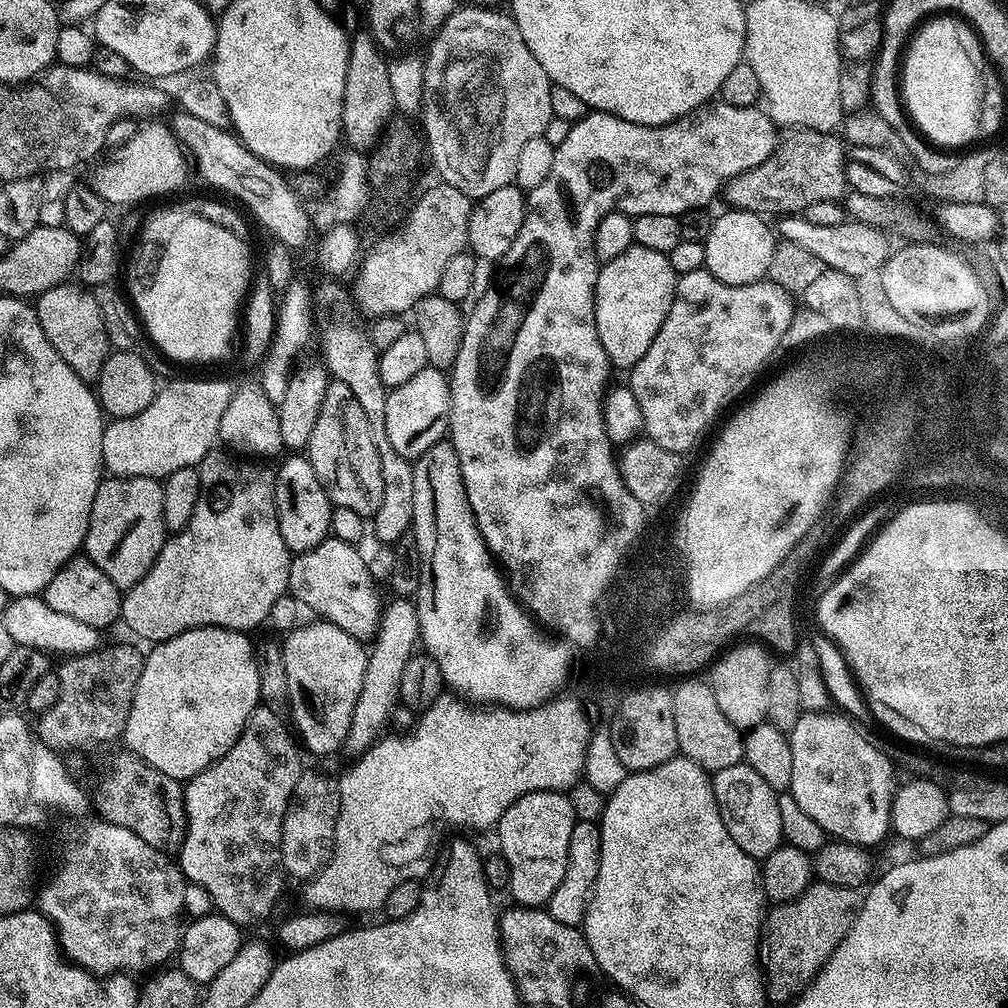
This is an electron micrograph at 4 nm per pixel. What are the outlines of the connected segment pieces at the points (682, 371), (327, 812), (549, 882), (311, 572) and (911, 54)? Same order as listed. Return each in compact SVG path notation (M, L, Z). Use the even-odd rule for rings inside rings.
M705 267L679 277L674 302L670 302L670 314L666 314L662 330L654 334L650 350L646 350L630 370L630 387L642 409L643 435L666 450L687 454L711 426L736 383L754 375L775 354L776 347L781 347L793 311L794 300L790 293L767 278L746 286L730 286L718 282Z
M303 769L283 818L283 834L280 839L280 862L291 879L294 877L306 882L328 864L336 841L340 808L339 781L322 772Z
M563 791L559 792L528 792L506 814L502 814L498 831L500 831L499 855L506 858L510 865L510 878L508 879L507 891L512 892L512 896L517 905L526 908L539 908L547 905L550 894L558 890L558 882L562 882L562 874L566 874L566 862L568 861L568 851L570 850L570 830L574 830L577 818L574 810L570 806L567 795Z
M331 538L324 540L314 550L297 552L292 557L288 592L301 600L321 620L328 620L334 626L346 630L354 639L368 642L380 629L382 599L376 593L372 572L364 561L361 549Z
M951 15L925 19L916 28L902 60L902 100L911 123L933 145L956 150L959 144L977 139L980 75L966 50L962 50L958 24Z

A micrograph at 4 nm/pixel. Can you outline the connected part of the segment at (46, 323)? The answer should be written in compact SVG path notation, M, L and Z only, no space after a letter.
M69 282L41 292L35 297L34 307L38 322L42 322L42 330L46 330L46 338L50 338L50 346L54 346L58 354L62 354L66 366L70 366L70 370L74 370L78 378L89 382L96 381L102 374L110 345L104 329L102 310L95 295L87 287Z

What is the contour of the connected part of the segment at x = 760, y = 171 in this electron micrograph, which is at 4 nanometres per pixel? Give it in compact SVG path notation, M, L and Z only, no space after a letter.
M793 128L777 139L776 148L766 162L758 162L758 166L730 178L723 185L722 200L724 196L728 203L725 205L738 212L800 214L813 202L840 200L845 195L845 159L846 148L839 135Z

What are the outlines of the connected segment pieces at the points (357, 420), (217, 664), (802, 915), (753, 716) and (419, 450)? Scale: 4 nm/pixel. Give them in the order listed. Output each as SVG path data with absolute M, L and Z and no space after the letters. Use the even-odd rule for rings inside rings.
M332 380L326 386L306 455L310 466L314 466L314 474L318 474L318 482L322 482L322 490L326 490L335 507L354 510L354 514L362 514L365 518L376 515L378 505L382 502L382 466L378 466L378 450L370 434L370 422L366 422L366 413L362 411L362 406L358 406L358 398L354 398L353 392L347 386L342 386L342 382Z
M191 628L185 632L179 632L174 638L159 641L156 648L150 651L144 657L142 666L142 678L138 678L138 686L134 690L134 702L130 706L130 718L124 727L123 743L128 743L127 751L131 755L138 757L139 760L145 760L154 770L160 772L161 777L167 778L173 782L187 782L196 776L202 770L206 770L215 760L222 758L238 742L250 714L260 704L260 691L258 690L258 666L256 665L257 649L252 648L248 641L249 637L242 632L235 632L229 628Z
M813 882L799 898L777 904L767 913L766 996L769 1001L791 1001L811 984L842 938L846 938L861 899L857 889Z
M759 643L756 644L740 644L737 648L729 647L710 668L710 671L712 670L710 683L714 699L718 702L722 714L726 714L726 718L730 718L734 727L741 730L763 724L768 719L766 682L772 664L770 659L768 660L769 649Z
M431 366L418 370L414 378L409 378L407 382L402 382L402 386L391 389L386 398L386 434L390 438L390 446L398 450L407 460L415 461L430 446L434 446L440 440L445 439L448 432L448 415L452 405L452 386L449 377L439 368Z

